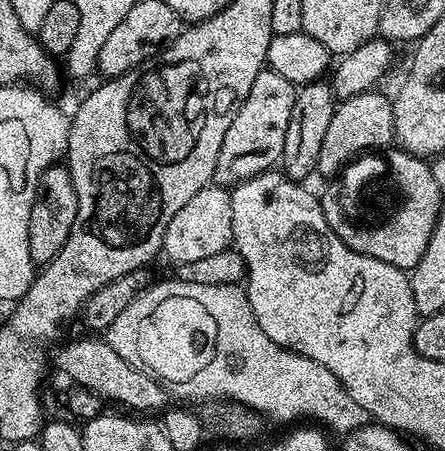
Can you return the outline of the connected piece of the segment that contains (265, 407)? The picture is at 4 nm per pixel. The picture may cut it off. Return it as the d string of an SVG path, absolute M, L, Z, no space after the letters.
M174 278L152 283L141 295L133 298L121 314L113 321L105 333L105 339L129 366L149 374L158 384L163 385L172 397L184 396L187 400L215 400L214 402L234 402L258 412L260 417L271 420L299 420L295 422L318 422L328 424L335 432L346 434L355 432L368 423L366 412L353 402L349 390L341 386L339 379L321 362L305 358L282 348L257 322L247 301L247 293L237 284L205 286L196 280Z

